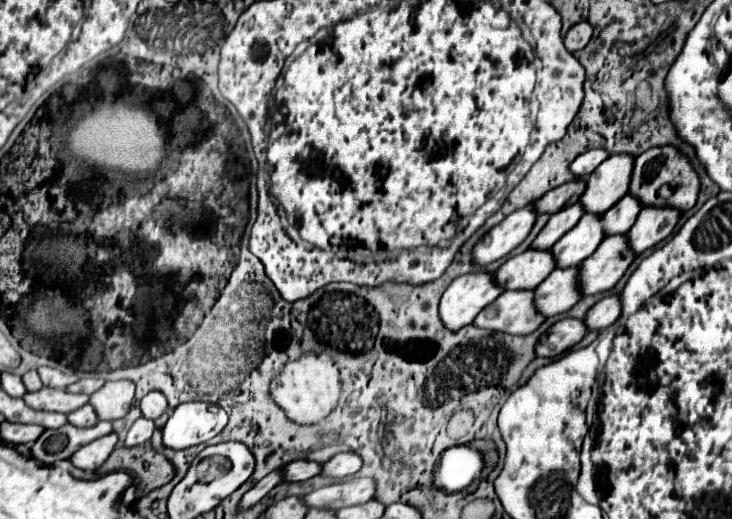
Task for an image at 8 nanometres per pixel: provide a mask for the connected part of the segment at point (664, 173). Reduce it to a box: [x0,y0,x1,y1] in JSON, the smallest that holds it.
[630,146,700,212]

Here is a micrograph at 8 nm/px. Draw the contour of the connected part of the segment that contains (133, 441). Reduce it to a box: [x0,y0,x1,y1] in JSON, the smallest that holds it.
[126,418,154,446]

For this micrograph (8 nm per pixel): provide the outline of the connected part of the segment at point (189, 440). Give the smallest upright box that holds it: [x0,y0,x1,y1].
[162,402,228,450]

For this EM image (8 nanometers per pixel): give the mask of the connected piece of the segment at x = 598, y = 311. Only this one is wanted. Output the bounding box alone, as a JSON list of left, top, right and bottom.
[586,294,622,330]

